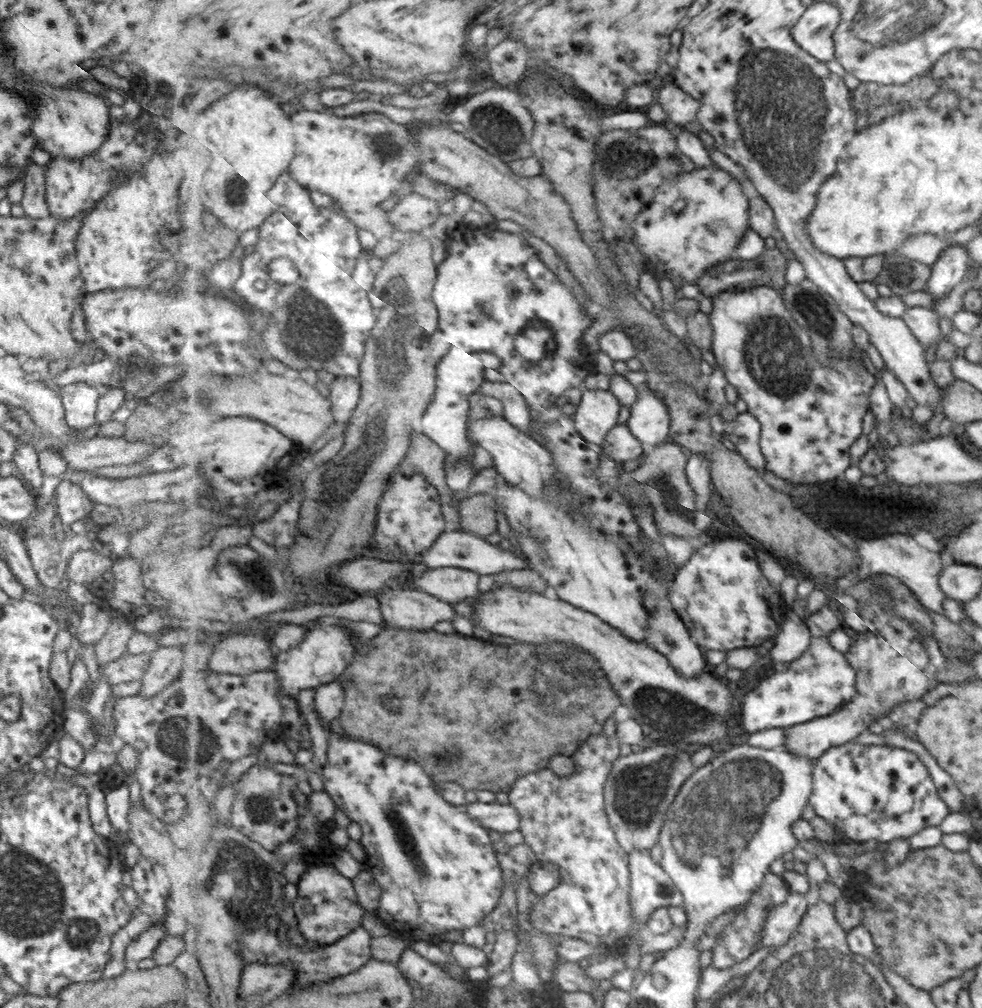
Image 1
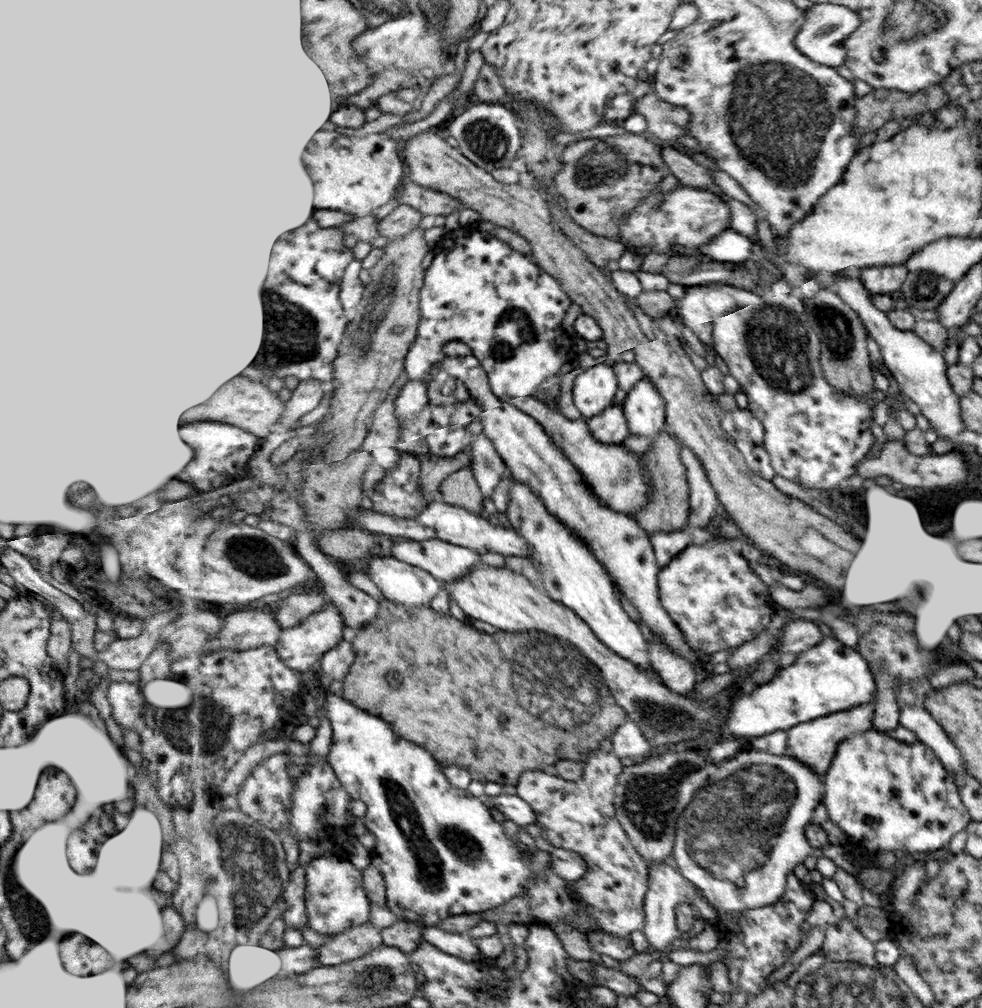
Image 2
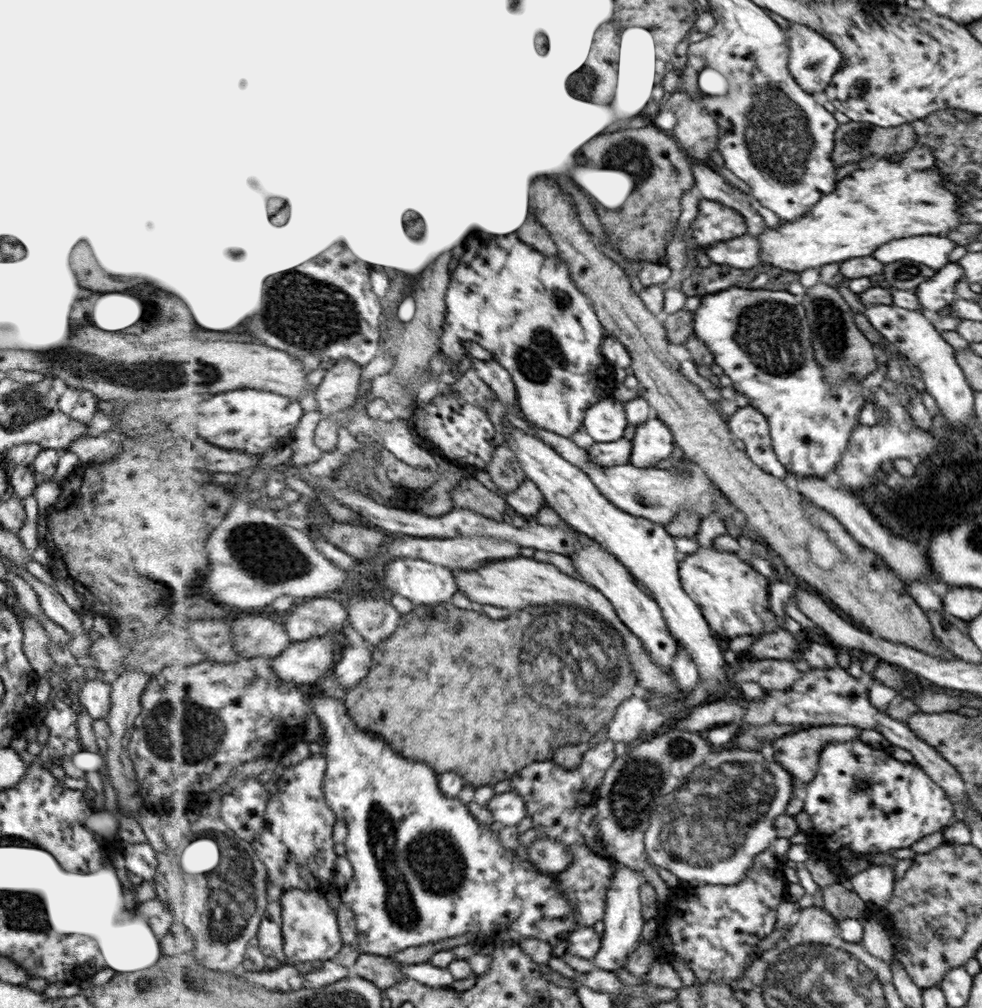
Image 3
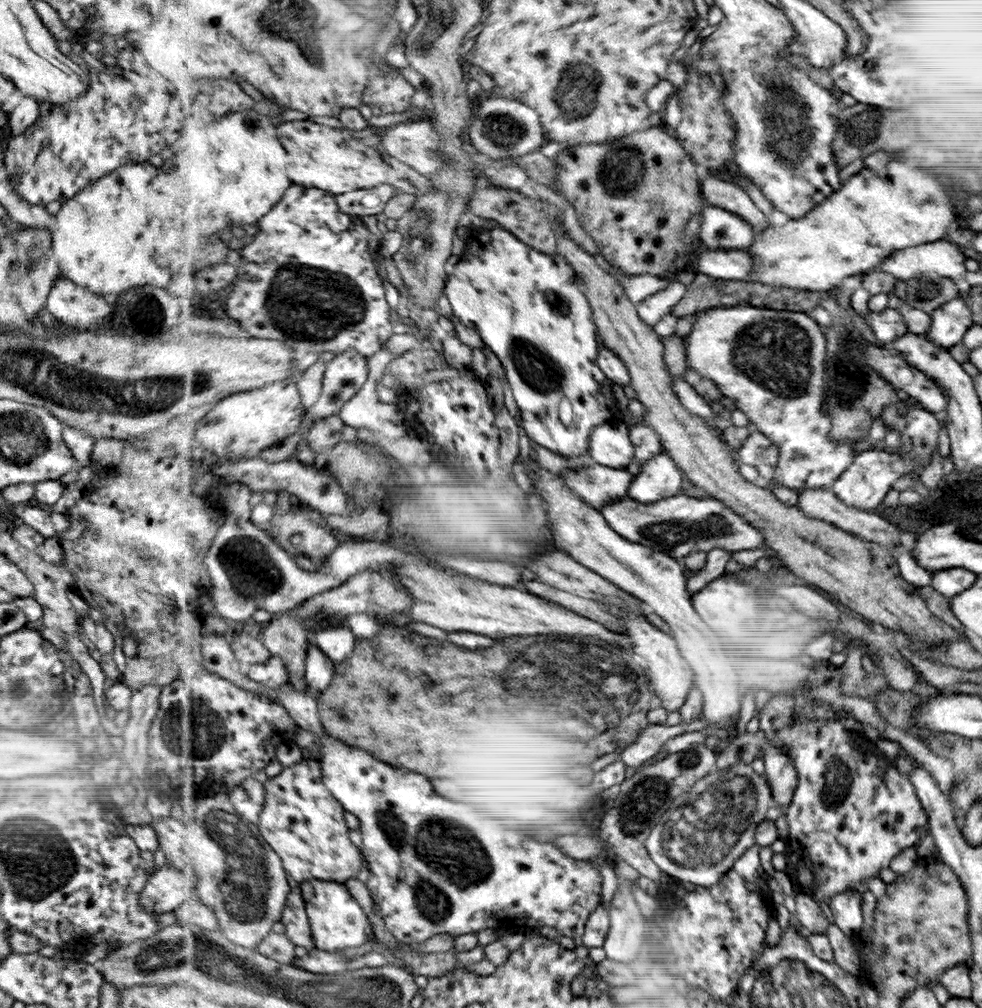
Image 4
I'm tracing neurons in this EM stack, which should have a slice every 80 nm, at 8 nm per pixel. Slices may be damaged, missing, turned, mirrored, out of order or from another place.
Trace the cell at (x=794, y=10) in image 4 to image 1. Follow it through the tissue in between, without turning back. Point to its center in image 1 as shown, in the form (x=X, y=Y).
(x=814, y=32)

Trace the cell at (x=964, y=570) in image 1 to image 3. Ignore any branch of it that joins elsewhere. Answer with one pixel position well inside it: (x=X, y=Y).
(x=964, y=604)

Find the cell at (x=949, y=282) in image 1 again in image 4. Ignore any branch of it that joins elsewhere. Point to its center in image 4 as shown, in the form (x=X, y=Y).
(x=949, y=324)

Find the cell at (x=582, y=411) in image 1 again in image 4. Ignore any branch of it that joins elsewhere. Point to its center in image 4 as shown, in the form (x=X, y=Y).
(x=613, y=447)

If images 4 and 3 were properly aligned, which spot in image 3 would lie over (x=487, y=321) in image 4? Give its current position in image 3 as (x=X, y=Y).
(x=487, y=326)

